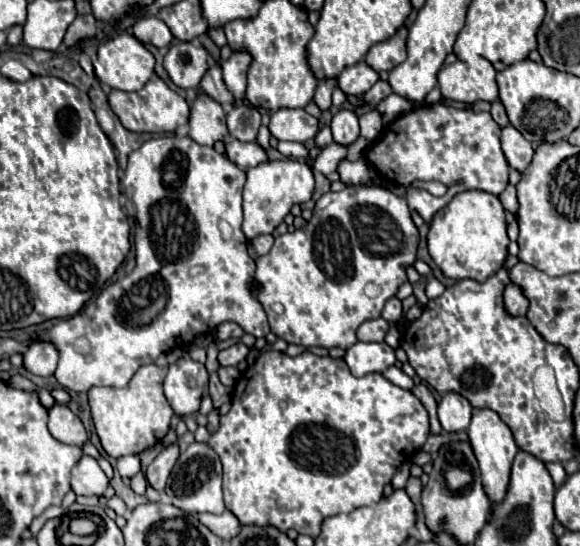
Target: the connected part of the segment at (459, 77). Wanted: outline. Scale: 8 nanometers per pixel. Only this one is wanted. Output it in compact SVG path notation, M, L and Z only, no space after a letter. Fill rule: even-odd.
M474 59L472 63L468 61L456 61L452 65L444 65L438 73L438 85L440 85L440 91L442 91L442 97L446 99L452 99L452 101L460 101L460 103L474 103L474 101L496 101L498 99L498 85L496 85L496 69L492 67L490 61L486 59Z

